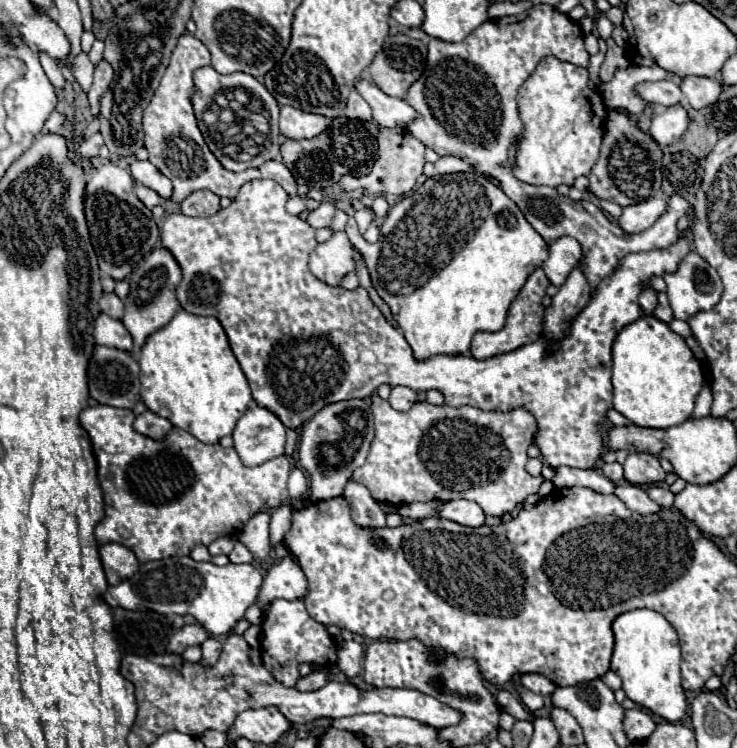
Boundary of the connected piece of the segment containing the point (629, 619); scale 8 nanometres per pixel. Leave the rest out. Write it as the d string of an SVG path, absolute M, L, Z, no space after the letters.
M630 610L614 620L616 646L612 654L612 670L622 678L622 690L626 696L648 708L656 716L668 722L678 722L688 708L688 700L682 688L680 676L680 644L672 624L654 610Z

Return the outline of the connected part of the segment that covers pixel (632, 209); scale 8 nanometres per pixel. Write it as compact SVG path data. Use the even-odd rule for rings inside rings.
M650 198L646 202L626 206L622 216L618 218L618 224L624 232L636 234L636 232L650 228L664 212L666 212L666 200L664 198Z

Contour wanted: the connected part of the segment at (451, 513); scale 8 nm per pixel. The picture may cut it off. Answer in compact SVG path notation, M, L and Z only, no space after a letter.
M450 500L440 508L440 516L454 520L462 526L482 526L486 520L484 510L472 500Z

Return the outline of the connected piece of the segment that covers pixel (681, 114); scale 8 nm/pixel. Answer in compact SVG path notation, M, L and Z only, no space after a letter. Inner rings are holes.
M674 104L668 106L664 110L660 110L662 114L656 114L652 118L652 126L650 126L650 136L660 144L660 146L668 146L674 144L682 138L682 134L688 128L688 112L682 104Z

